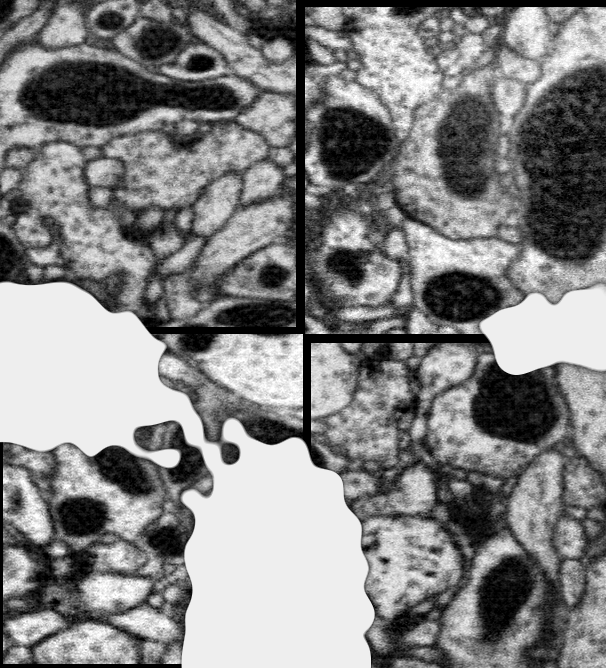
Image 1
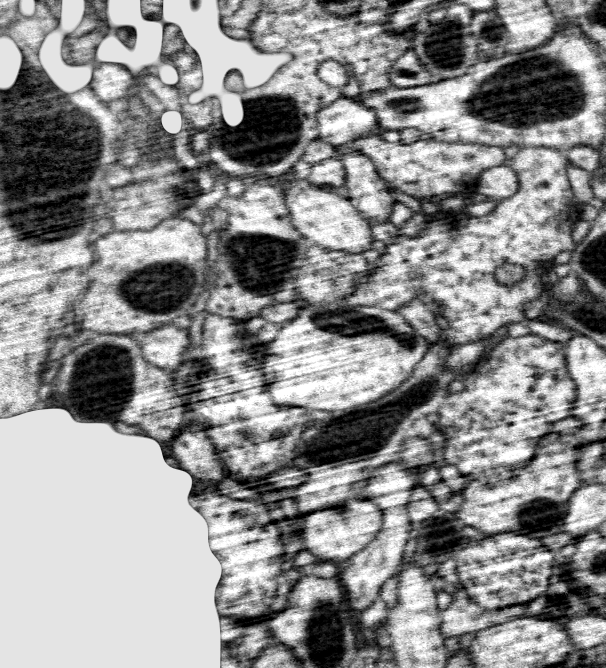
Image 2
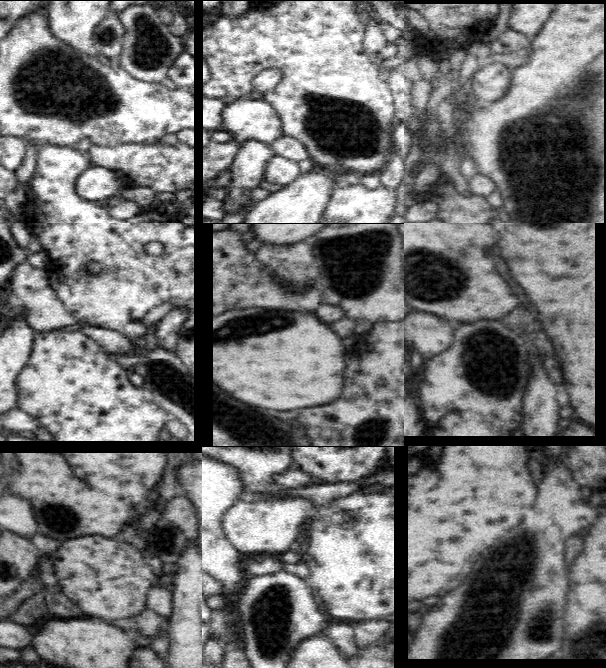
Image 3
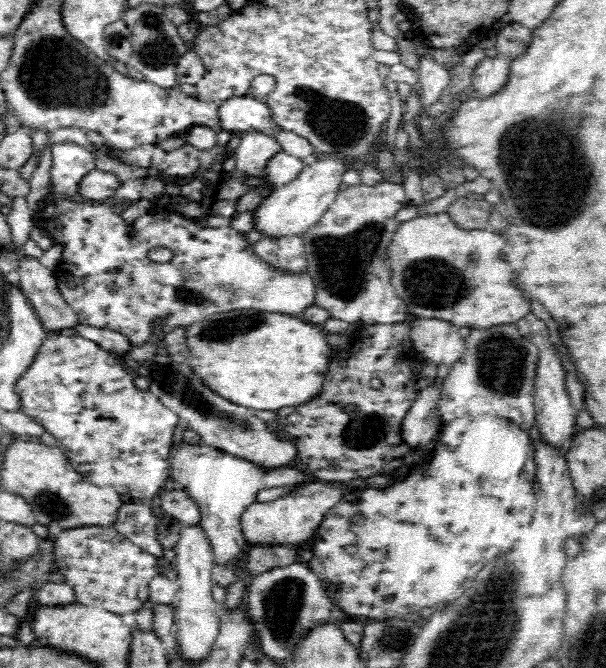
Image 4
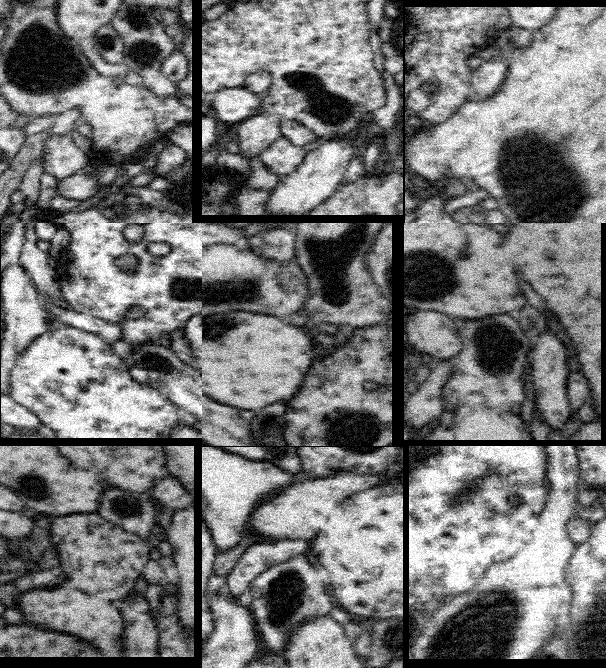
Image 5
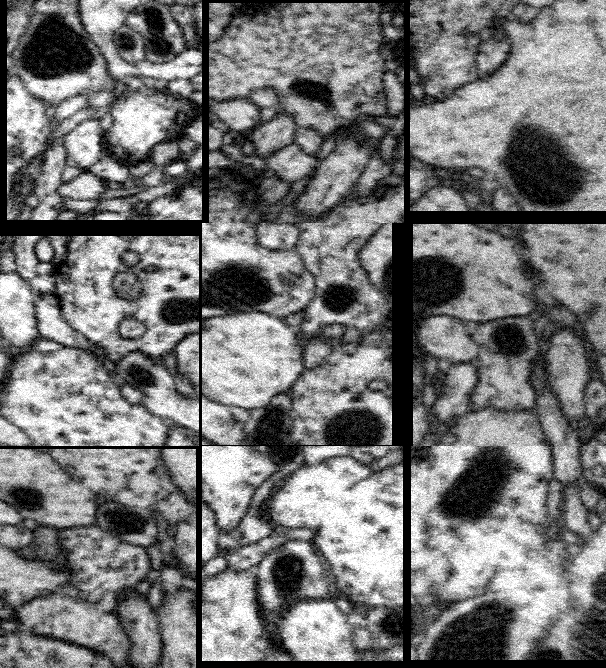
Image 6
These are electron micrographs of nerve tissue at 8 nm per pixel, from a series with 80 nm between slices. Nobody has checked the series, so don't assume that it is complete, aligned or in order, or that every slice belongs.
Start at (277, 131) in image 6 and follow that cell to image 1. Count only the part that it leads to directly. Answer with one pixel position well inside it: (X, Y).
(218, 203)

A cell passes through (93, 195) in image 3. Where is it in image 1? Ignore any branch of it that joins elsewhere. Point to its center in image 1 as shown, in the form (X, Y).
(106, 171)

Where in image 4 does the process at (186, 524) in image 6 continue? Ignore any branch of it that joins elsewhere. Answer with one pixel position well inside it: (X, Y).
(198, 617)

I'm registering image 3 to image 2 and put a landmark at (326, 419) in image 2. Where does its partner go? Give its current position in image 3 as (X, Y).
(289, 419)

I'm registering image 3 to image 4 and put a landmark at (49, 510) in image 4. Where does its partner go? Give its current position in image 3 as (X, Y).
(49, 517)

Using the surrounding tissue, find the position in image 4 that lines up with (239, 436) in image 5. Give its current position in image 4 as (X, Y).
(251, 436)

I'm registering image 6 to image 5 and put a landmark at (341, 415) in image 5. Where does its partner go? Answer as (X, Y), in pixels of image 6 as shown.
(340, 415)

